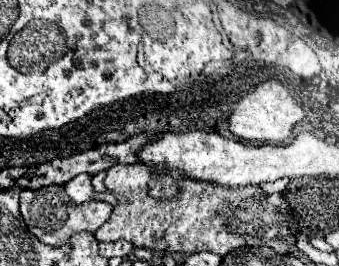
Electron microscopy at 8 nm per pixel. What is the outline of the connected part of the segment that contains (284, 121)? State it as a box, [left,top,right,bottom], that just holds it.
[228,80,306,144]

